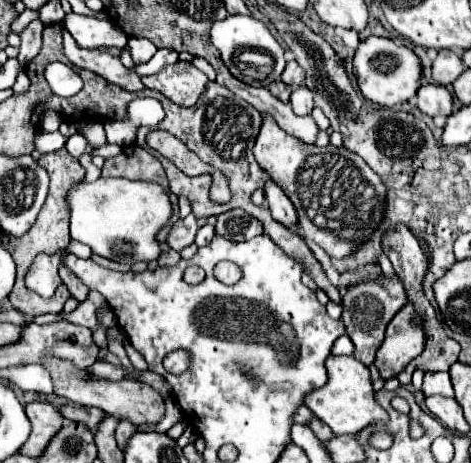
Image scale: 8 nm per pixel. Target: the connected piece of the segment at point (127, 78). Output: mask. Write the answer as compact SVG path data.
M62 23L62 37L64 37L64 55L70 59L72 65L76 65L80 69L94 71L96 75L108 79L110 83L124 87L126 91L140 91L142 89L140 77L132 69L126 69L122 65L122 61L120 61L122 51L120 49L108 49L108 47L84 49L66 31L64 23Z

